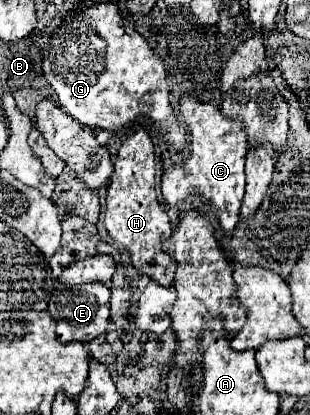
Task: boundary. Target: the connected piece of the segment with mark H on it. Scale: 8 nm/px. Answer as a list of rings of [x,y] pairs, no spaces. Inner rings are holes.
[[[138,129],[118,149],[114,161],[114,173],[106,191],[104,223],[110,237],[128,249],[130,261],[136,271],[146,273],[152,281],[156,281],[162,287],[170,287],[174,281],[176,263],[162,249],[162,239],[164,235],[172,233],[172,227],[164,205],[160,205],[156,197],[154,167],[156,163],[154,163],[152,141],[144,129]]]

